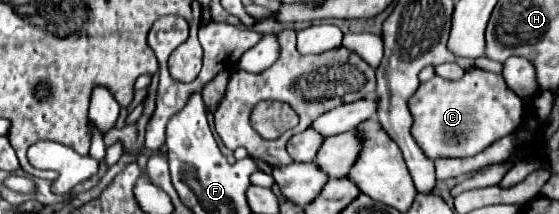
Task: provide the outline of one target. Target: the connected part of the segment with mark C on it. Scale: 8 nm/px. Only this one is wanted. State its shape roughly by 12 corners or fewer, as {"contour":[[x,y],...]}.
{"contour":[[501,74],[431,78],[407,102],[427,158],[471,158],[515,132]]}

